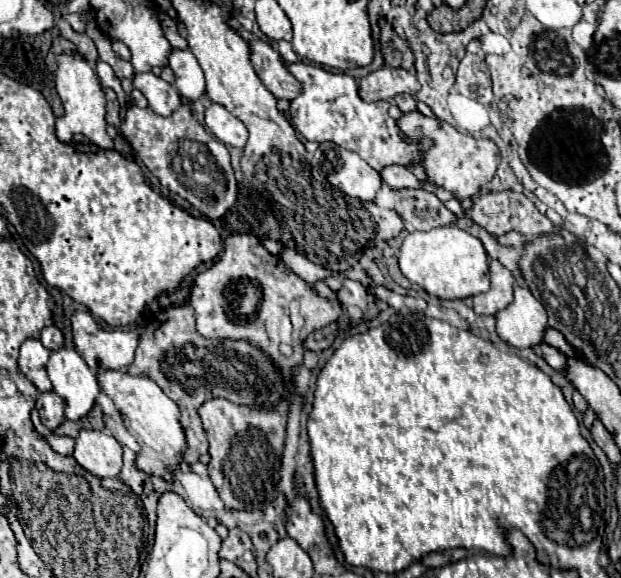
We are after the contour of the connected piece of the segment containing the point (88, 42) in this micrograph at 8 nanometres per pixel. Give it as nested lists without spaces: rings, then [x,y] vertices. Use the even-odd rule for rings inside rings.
[[[60,20],[60,22],[58,22],[58,28],[60,28],[60,34],[62,34],[66,40],[70,40],[70,42],[76,44],[76,50],[78,50],[80,56],[84,56],[88,62],[96,62],[96,60],[98,60],[96,44],[92,42],[92,38],[88,38],[88,34],[72,30],[72,26],[70,26],[66,20]]]

